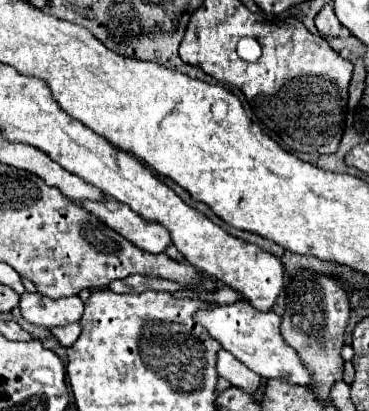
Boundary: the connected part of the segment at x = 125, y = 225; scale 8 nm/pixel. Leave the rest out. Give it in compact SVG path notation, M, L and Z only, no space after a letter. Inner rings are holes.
M79 200L77 202L87 212L95 214L101 222L105 222L111 230L133 242L137 248L159 254L171 244L171 236L167 230L159 224L145 222L141 216L137 216L129 206L117 202L117 200Z

